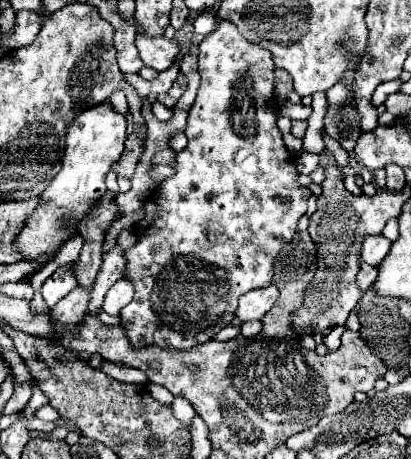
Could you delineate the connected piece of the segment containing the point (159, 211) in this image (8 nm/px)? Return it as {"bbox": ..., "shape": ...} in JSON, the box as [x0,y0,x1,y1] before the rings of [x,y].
{"bbox":[120,22,310,350],"shape":[[[218,22],[216,30],[210,32],[202,42],[200,42],[200,56],[198,56],[198,72],[200,75],[200,85],[196,102],[188,114],[188,124],[186,124],[186,138],[188,146],[176,154],[176,174],[172,178],[166,178],[158,189],[148,196],[148,202],[144,206],[146,216],[134,226],[134,232],[138,236],[138,242],[124,252],[126,258],[126,276],[132,278],[136,294],[128,306],[122,308],[120,312],[120,322],[122,328],[126,330],[126,336],[134,346],[146,346],[146,344],[156,344],[160,348],[176,348],[176,350],[190,350],[198,344],[204,344],[214,338],[216,332],[220,332],[226,324],[232,322],[234,312],[238,308],[238,298],[254,288],[264,288],[270,286],[272,276],[274,276],[274,258],[278,252],[284,248],[294,238],[298,220],[302,214],[306,214],[306,200],[310,196],[310,190],[306,186],[298,184],[298,170],[294,166],[294,158],[288,154],[282,134],[276,126],[276,104],[274,102],[274,60],[272,54],[260,46],[254,46],[252,42],[246,42],[242,34],[238,34],[238,28],[232,22]]]}

